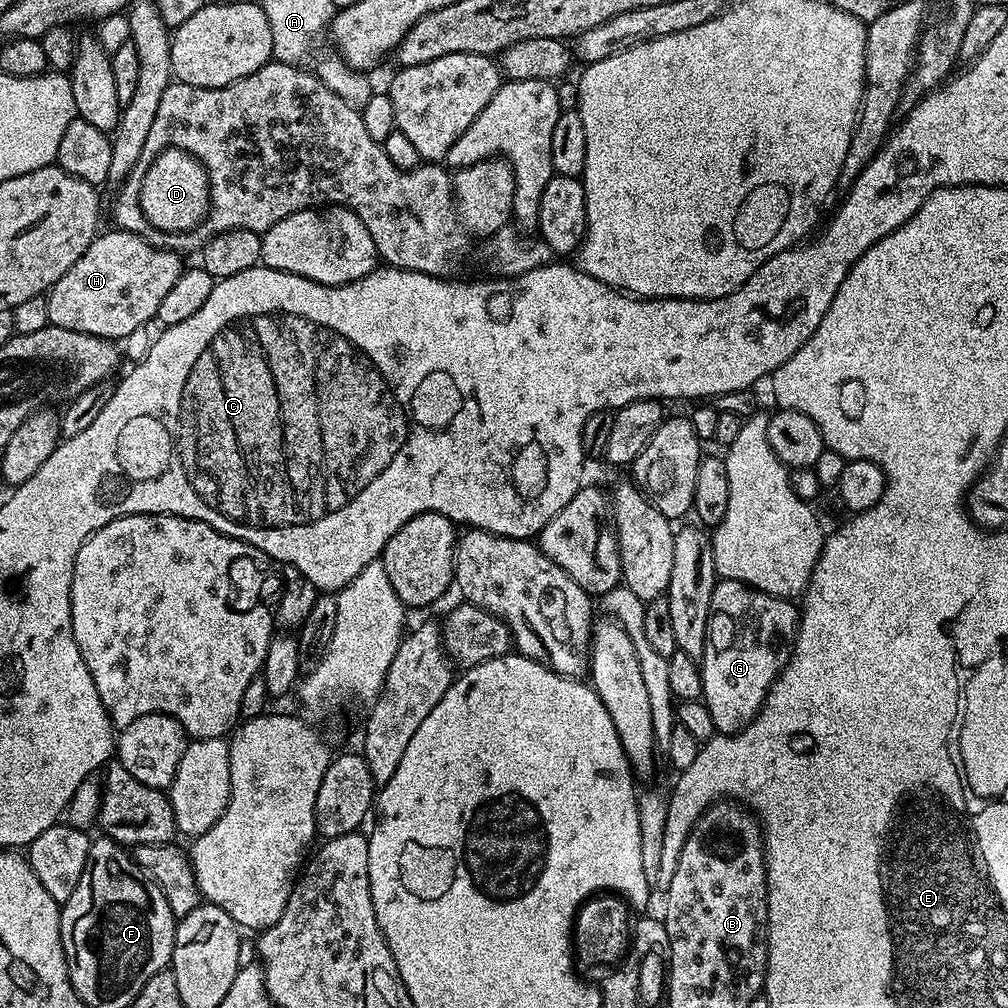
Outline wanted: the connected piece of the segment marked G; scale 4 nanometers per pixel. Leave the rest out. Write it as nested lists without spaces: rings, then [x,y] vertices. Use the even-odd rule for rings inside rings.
[[[717,579],[706,622],[707,648],[698,661],[704,687],[702,702],[714,718],[717,733],[733,736],[756,719],[768,687],[788,665],[799,625],[800,613],[791,599],[771,596],[737,580]]]

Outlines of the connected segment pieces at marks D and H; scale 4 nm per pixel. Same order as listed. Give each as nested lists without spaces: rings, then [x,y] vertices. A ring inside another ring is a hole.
[[[166,148],[141,175],[140,208],[149,225],[165,234],[193,231],[211,205],[208,172],[199,160],[180,148]]]
[[[101,231],[94,237],[82,258],[48,289],[51,327],[120,342],[123,336],[132,336],[143,324],[156,320],[158,305],[180,277],[181,253],[166,247],[155,248],[138,234],[111,231]]]

